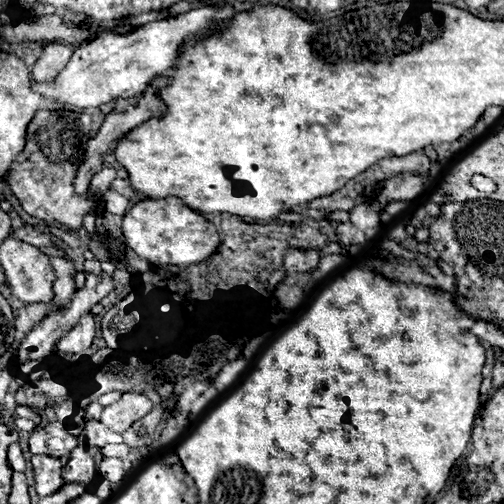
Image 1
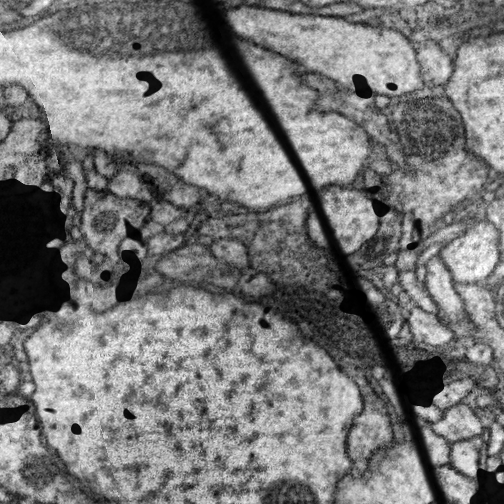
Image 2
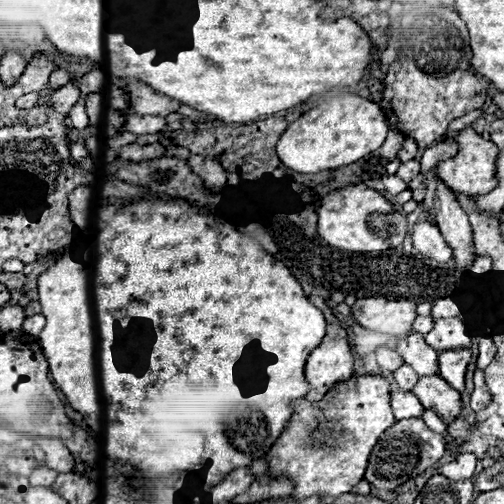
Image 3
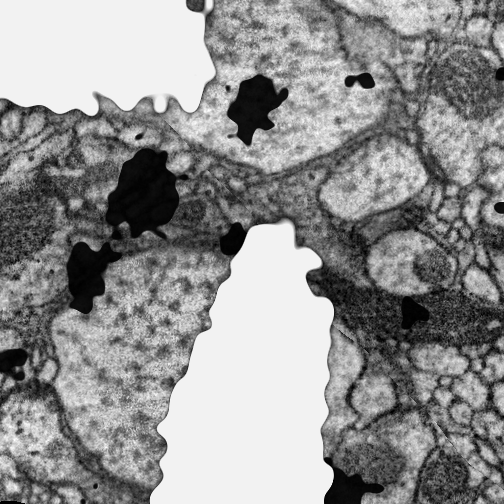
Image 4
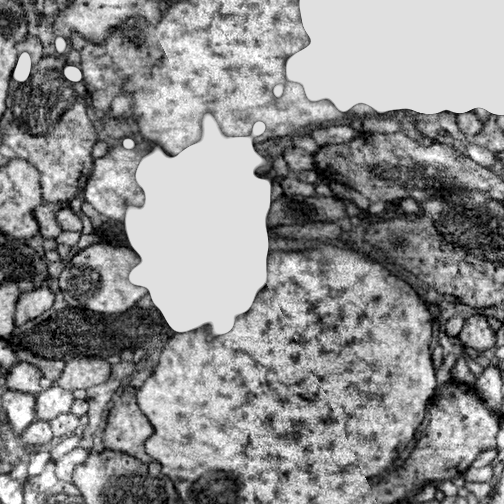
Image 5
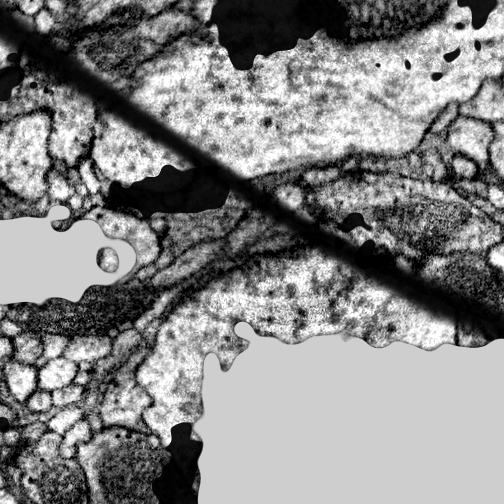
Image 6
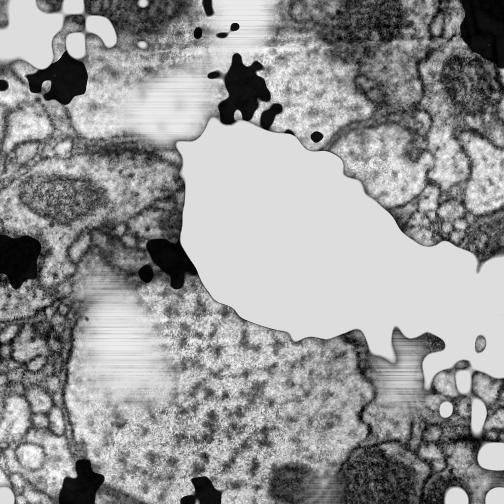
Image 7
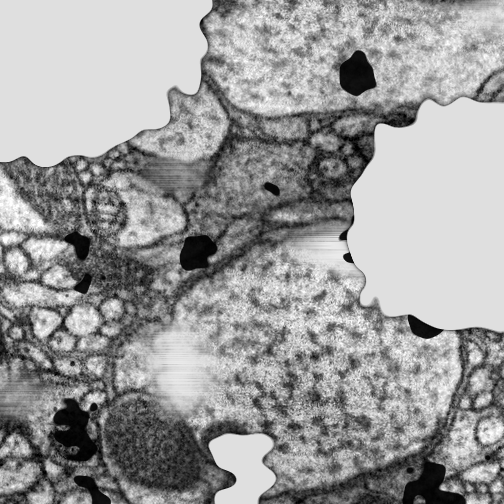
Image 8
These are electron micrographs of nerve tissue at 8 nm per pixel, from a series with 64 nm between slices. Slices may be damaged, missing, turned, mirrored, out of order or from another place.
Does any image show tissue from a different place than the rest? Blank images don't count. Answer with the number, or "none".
none

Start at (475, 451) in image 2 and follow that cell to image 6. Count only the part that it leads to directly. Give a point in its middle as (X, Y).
(21, 380)

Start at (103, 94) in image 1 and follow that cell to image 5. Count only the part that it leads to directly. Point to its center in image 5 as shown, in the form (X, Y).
(97, 8)

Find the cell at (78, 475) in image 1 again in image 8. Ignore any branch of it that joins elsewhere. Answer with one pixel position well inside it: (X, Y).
(84, 319)

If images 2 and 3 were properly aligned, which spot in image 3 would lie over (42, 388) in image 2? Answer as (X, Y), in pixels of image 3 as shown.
(49, 321)

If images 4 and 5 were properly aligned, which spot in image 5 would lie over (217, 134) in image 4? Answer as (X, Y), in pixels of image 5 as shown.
(280, 113)

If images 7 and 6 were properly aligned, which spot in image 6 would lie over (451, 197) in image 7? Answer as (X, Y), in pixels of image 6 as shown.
(66, 173)

